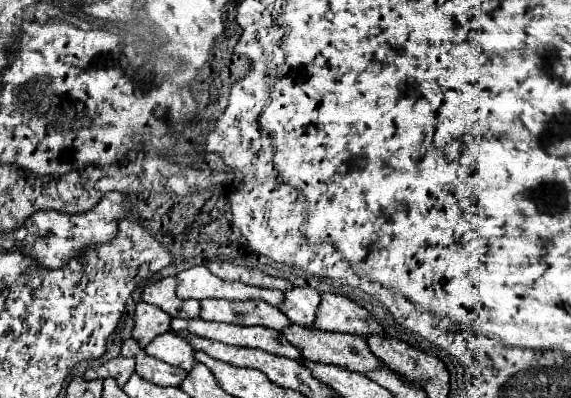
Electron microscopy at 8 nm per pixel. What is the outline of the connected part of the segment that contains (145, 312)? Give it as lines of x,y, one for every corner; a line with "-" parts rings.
140,301
136,305
136,317
134,317
136,325
134,325
132,337
138,339
142,347
146,347
154,337
170,331
170,321
172,317
166,311
162,311
156,305

